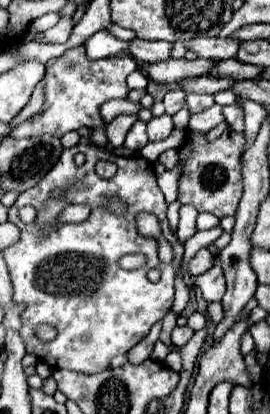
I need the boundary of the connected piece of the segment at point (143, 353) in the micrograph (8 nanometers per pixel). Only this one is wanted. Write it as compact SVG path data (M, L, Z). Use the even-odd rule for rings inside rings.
M158 321L158 323L152 327L152 331L150 331L136 347L132 347L132 349L128 351L128 361L134 363L134 365L146 361L146 359L150 357L150 353L152 353L154 343L160 339L160 331L162 331L162 321Z

